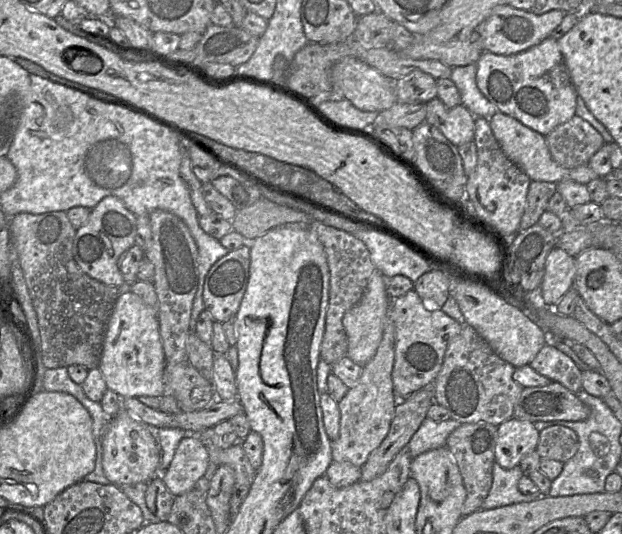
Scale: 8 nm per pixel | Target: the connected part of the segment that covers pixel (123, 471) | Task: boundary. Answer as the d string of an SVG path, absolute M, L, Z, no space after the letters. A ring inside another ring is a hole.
M124 409L120 410L114 417L108 419L106 433L102 439L102 467L110 484L125 486L148 483L158 474L158 466L160 462L159 444L153 433L149 431L149 426L151 425L141 422Z

